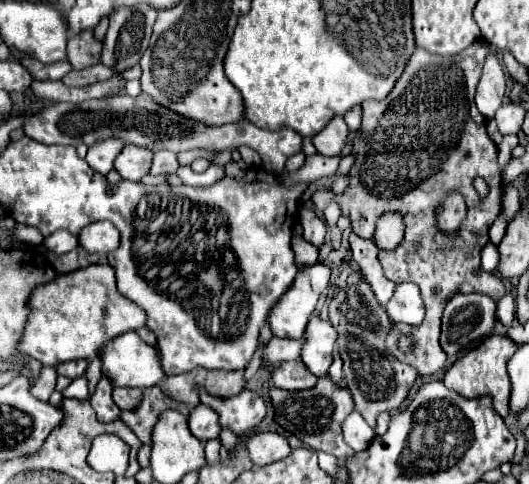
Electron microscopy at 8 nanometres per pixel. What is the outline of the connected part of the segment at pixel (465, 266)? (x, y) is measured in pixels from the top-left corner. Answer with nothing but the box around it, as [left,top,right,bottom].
[311,39,505,377]

